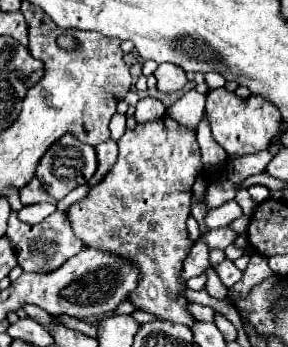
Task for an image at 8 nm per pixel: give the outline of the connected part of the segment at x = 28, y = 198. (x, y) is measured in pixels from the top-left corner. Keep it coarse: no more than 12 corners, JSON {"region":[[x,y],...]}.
{"region":[[37,177],[19,191],[23,205],[57,203]]}

